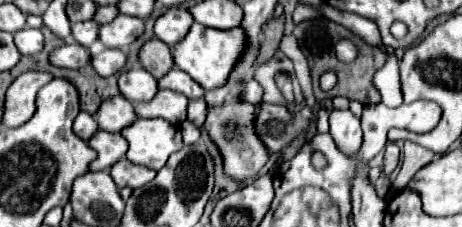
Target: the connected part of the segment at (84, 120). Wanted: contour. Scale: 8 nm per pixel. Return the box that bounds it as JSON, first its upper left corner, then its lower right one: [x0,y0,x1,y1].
[74,111,98,141]

